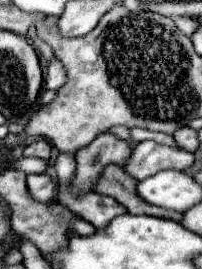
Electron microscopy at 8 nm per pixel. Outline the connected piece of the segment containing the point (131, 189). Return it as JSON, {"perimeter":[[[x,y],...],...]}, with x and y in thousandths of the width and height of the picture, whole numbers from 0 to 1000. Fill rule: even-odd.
{"perimeter":[[[530,613],[520,636],[500,643],[490,673],[470,680],[460,710],[500,717],[500,725],[550,725],[569,747],[619,762],[619,777],[658,799],[767,799],[767,807],[856,814],[856,822],[886,822],[906,807],[876,784],[787,777],[787,770],[757,770],[757,762],[698,747],[698,732],[678,732],[678,717],[668,717],[668,688],[678,688],[678,673],[658,658],[639,658],[599,621]]]}

